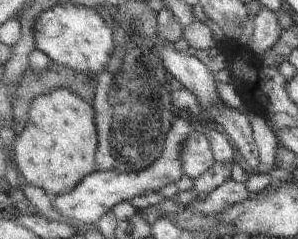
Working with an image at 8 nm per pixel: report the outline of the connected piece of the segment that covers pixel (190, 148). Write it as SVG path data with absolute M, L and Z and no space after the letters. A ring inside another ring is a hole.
M192 132L182 149L184 173L193 180L207 172L216 162L211 142L202 132Z

